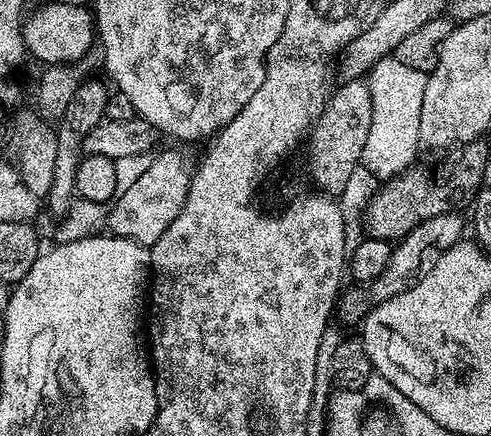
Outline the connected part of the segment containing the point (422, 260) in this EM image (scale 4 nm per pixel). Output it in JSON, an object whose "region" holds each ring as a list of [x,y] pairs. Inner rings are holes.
{"region":[[[451,213],[432,217],[428,221],[416,225],[416,229],[409,231],[403,239],[397,240],[393,244],[388,257],[388,265],[384,265],[384,271],[380,273],[380,277],[376,277],[369,286],[354,285],[354,288],[347,295],[345,292],[341,296],[340,313],[342,309],[343,321],[357,324],[365,316],[366,312],[370,310],[372,300],[374,303],[388,301],[392,297],[412,289],[412,285],[416,285],[423,279],[428,273],[428,269],[432,269],[432,265],[436,265],[436,261],[440,256],[448,249],[452,249],[452,245],[456,245],[463,238],[462,219],[458,215],[461,214]]]}

